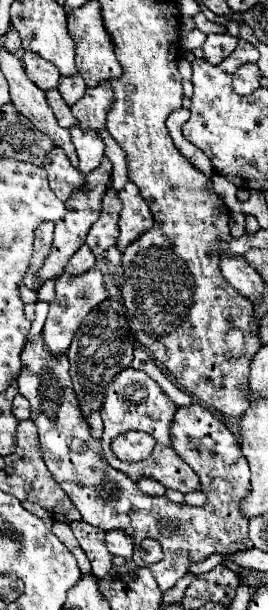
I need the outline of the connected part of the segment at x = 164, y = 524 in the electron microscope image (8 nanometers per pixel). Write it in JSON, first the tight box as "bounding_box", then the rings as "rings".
{"bounding_box":[18,336,252,592],"rings":[[[42,336],[28,340],[22,348],[18,392],[32,406],[30,418],[40,432],[44,462],[54,480],[62,486],[62,490],[82,514],[82,520],[102,528],[104,532],[122,530],[132,536],[136,546],[134,562],[138,566],[144,564],[138,558],[140,542],[144,538],[154,538],[160,542],[166,558],[162,558],[160,564],[152,564],[150,572],[154,574],[162,592],[174,588],[174,584],[184,574],[188,574],[188,566],[192,562],[202,562],[210,554],[234,554],[252,548],[252,542],[248,538],[248,518],[240,510],[240,502],[250,492],[250,470],[244,454],[240,452],[236,436],[210,410],[202,408],[200,404],[190,404],[178,408],[172,422],[174,449],[198,474],[202,492],[208,496],[206,506],[196,508],[188,504],[174,504],[166,496],[146,496],[140,492],[136,482],[128,480],[128,476],[116,472],[106,464],[100,440],[94,440],[90,436],[88,422],[76,404],[76,394],[68,376],[68,358],[66,354],[54,356],[52,352],[48,352]]]}

